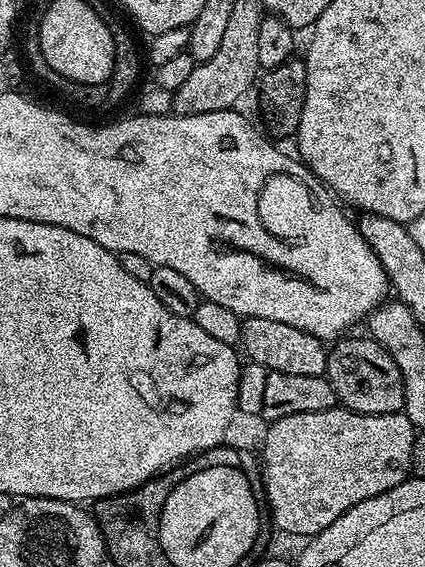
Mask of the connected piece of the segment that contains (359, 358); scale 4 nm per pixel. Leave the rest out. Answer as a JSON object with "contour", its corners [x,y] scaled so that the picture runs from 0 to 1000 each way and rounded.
{"contour":[[[802,594],[772,614],[762,663],[793,695],[793,709],[816,725],[847,732],[932,732],[953,723],[948,658],[939,644],[875,594]]]}

